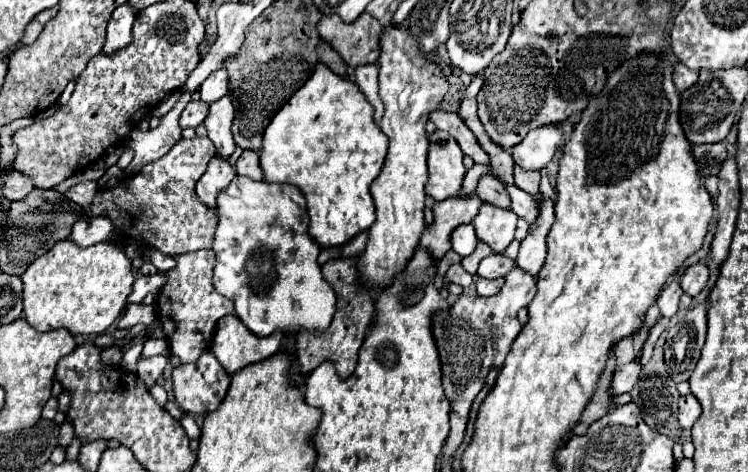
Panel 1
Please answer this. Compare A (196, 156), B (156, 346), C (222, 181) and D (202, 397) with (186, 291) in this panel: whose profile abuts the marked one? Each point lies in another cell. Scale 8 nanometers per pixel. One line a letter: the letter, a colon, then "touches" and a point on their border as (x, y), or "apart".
A: touches (191, 252)
B: touches (167, 342)
C: apart
D: touches (195, 359)

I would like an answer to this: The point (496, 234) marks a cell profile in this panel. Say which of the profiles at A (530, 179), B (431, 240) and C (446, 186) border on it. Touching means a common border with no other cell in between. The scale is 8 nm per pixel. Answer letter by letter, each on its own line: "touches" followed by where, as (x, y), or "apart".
A: apart
B: touches (477, 213)
C: apart

